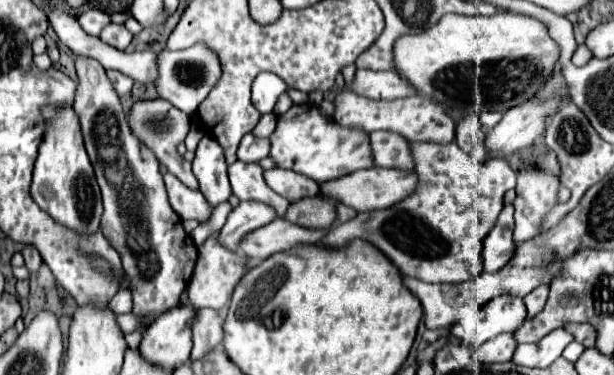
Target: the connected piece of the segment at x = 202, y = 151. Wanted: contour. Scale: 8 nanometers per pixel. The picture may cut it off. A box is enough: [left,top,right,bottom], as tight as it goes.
[193,135,231,207]

